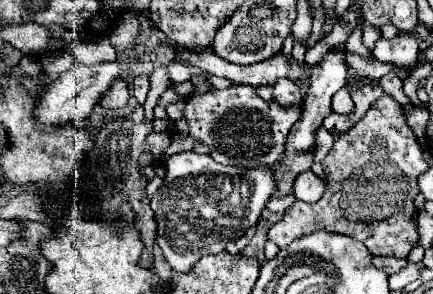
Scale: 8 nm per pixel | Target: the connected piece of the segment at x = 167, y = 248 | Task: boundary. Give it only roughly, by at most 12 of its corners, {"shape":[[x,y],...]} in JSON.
{"shape":[[182,151],[152,197],[176,271],[260,219],[274,169]]}

